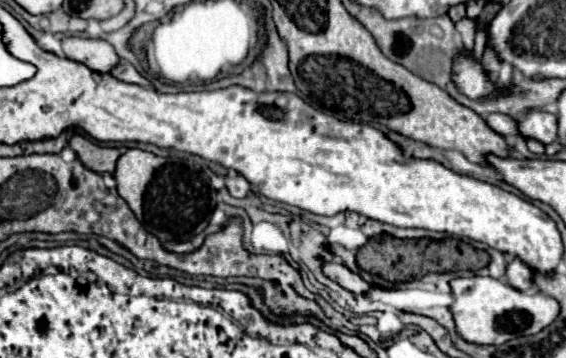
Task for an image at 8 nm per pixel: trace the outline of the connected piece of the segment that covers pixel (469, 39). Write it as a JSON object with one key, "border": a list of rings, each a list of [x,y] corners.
{"border":[[[463,18],[457,22],[457,32],[463,36],[463,46],[465,46],[465,54],[471,54],[473,50],[473,40],[475,40],[475,20]]]}

